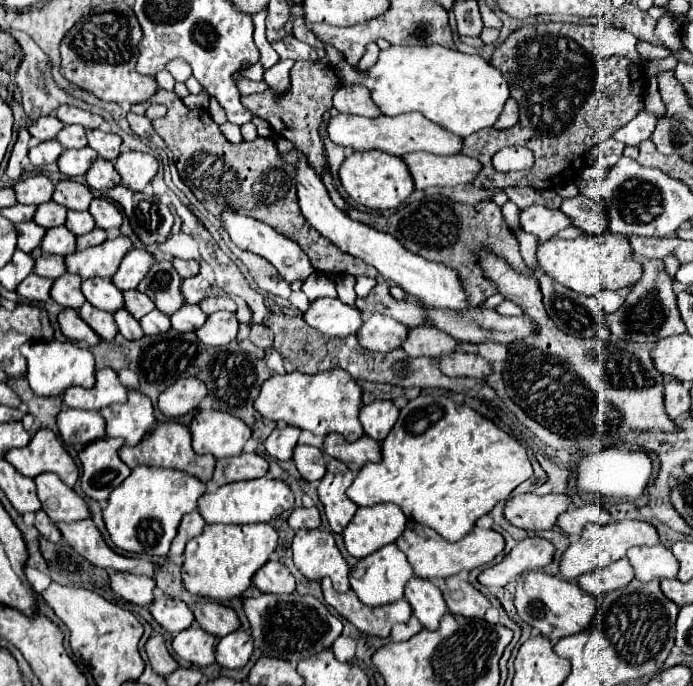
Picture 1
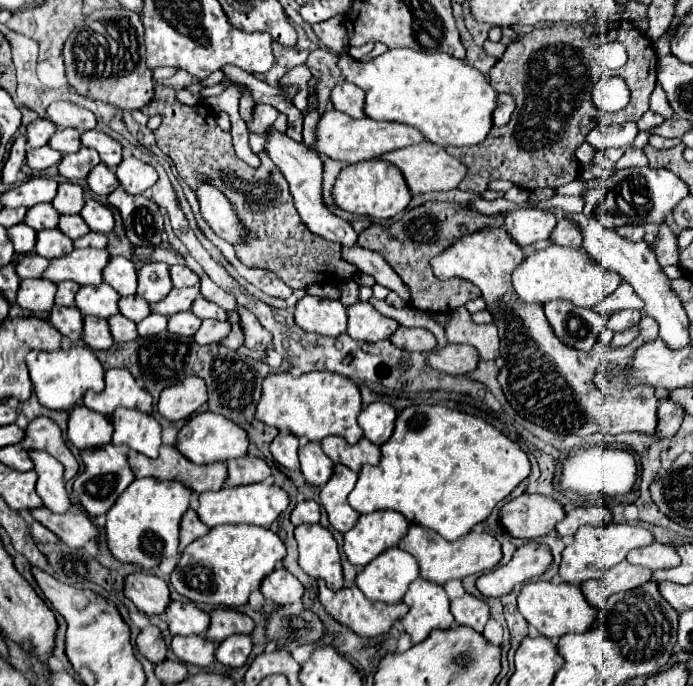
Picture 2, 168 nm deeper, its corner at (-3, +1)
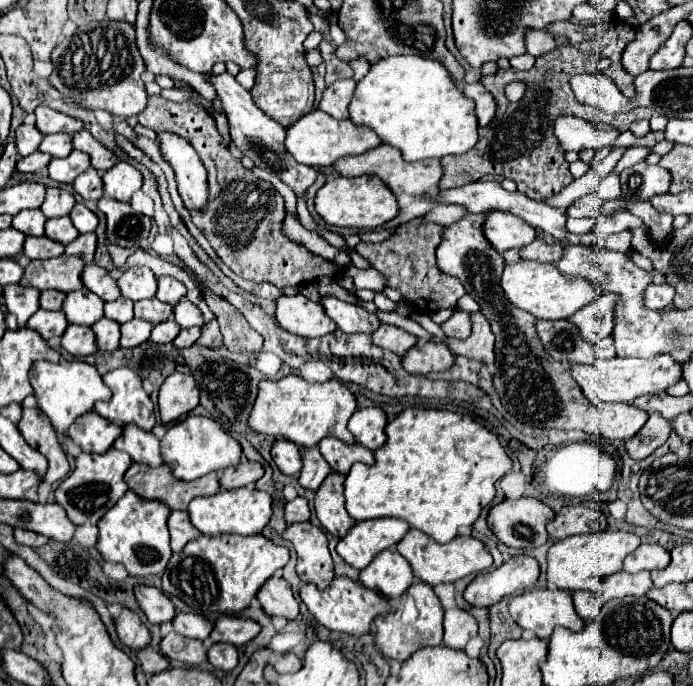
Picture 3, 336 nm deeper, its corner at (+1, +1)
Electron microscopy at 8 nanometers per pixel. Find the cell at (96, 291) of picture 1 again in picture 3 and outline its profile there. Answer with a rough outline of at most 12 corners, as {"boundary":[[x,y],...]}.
{"boundary":[[68,292],[62,312],[70,324],[92,326],[104,316],[100,298]]}

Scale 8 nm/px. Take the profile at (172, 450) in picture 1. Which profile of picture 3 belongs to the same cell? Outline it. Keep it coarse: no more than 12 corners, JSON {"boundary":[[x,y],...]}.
{"boundary":[[134,462],[124,482],[138,498],[186,510],[220,492],[216,472],[184,484],[164,464]]}

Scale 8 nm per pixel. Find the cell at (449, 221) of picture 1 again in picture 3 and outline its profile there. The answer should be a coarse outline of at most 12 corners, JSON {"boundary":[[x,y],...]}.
{"boundary":[[402,224],[354,250],[430,314],[466,294],[440,272],[440,224]]}

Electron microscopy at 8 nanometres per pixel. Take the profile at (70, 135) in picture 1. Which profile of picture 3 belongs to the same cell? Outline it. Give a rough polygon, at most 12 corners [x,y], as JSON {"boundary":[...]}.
{"boundary":[[48,134],[38,150],[52,158],[64,158],[72,152],[68,134]]}

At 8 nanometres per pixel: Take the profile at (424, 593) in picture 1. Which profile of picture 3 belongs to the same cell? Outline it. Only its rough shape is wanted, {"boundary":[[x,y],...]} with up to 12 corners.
{"boundary":[[414,580],[418,618],[402,609],[374,618],[374,646],[384,658],[408,660],[442,644],[444,610],[432,586]]}

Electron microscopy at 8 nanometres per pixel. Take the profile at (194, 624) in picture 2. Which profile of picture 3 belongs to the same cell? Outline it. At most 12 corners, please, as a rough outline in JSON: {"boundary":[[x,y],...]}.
{"boundary":[[176,614],[174,630],[204,640],[214,624],[200,614]]}

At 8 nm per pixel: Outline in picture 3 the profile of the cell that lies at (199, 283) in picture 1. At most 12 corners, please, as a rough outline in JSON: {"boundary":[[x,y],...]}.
{"boundary":[[156,298],[134,302],[134,318],[160,324],[172,308]]}

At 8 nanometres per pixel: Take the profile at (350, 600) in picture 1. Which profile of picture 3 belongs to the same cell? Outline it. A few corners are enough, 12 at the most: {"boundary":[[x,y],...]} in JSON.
{"boundary":[[348,576],[326,590],[300,588],[324,628],[368,634],[374,616],[392,610],[378,592]]}

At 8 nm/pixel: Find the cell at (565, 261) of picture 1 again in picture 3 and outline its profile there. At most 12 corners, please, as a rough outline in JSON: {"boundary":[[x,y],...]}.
{"boundary":[[506,264],[500,288],[536,320],[566,320],[600,296],[554,264]]}

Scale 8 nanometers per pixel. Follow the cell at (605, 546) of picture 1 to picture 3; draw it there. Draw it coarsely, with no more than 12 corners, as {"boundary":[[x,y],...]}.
{"boundary":[[632,532],[576,534],[548,550],[558,590],[596,591],[640,546]]}

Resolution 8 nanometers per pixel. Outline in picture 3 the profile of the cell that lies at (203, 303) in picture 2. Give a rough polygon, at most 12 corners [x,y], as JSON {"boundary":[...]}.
{"boundary":[[180,300],[174,322],[180,328],[204,324],[198,306]]}

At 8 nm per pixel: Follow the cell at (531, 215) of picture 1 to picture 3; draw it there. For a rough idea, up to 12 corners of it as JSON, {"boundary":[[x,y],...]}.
{"boundary":[[488,212],[484,238],[498,252],[520,250],[536,230],[508,212]]}

